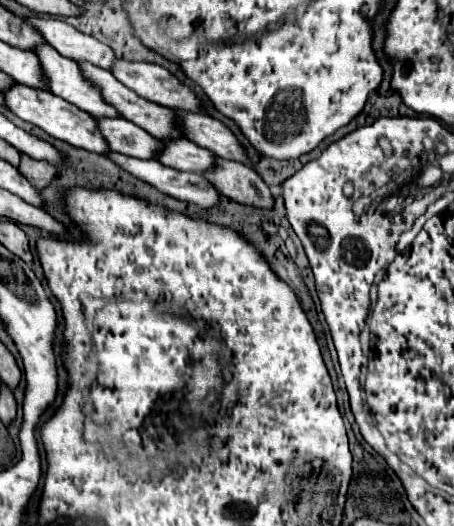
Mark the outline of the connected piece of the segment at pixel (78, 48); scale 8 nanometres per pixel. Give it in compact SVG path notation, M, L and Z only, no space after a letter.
M28 18L28 22L32 22L32 26L40 26L40 34L44 34L44 42L48 42L52 48L56 48L66 58L88 60L106 70L110 70L116 58L110 46L104 46L102 42L90 38L88 34L78 32L64 20Z

